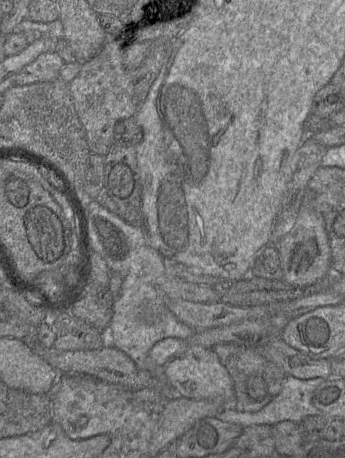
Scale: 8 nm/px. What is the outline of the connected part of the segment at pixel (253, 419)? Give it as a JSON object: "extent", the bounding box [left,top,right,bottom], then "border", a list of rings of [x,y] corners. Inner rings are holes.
{"extent":[215,375,326,431],"border":[[[285,375],[279,394],[261,410],[254,413],[243,414],[237,412],[235,409],[229,408],[221,411],[216,415],[215,418],[224,423],[230,424],[238,431],[271,428],[274,425],[284,421],[290,421],[298,424],[305,418],[321,415],[320,411],[313,405],[312,398],[316,388],[325,380],[326,379],[323,378],[302,380],[290,375]]]}

